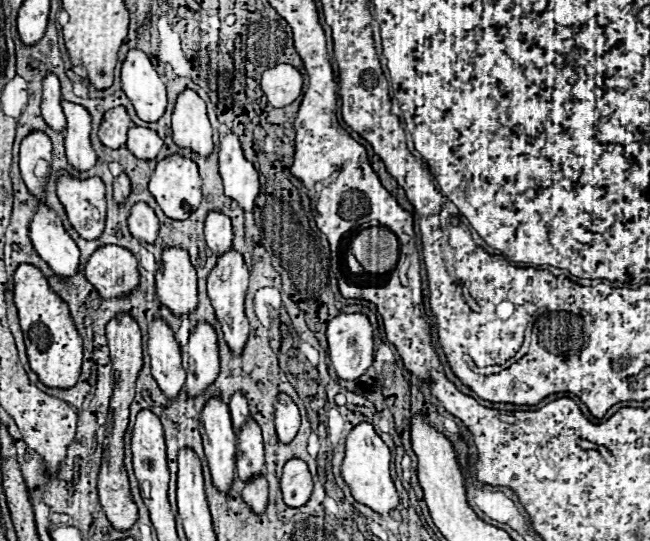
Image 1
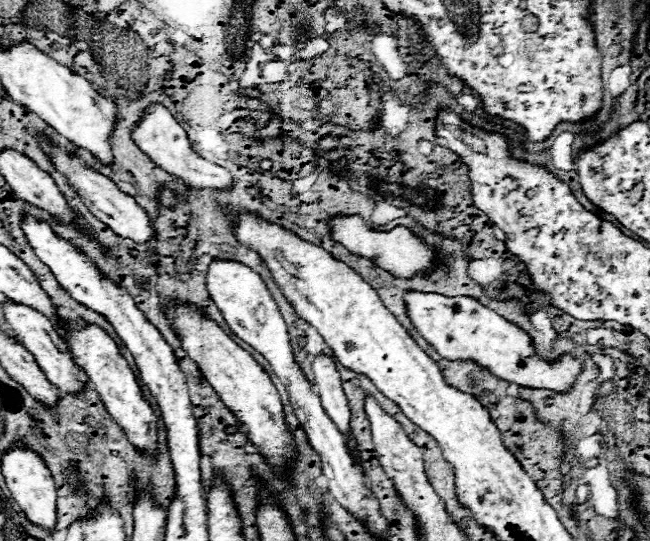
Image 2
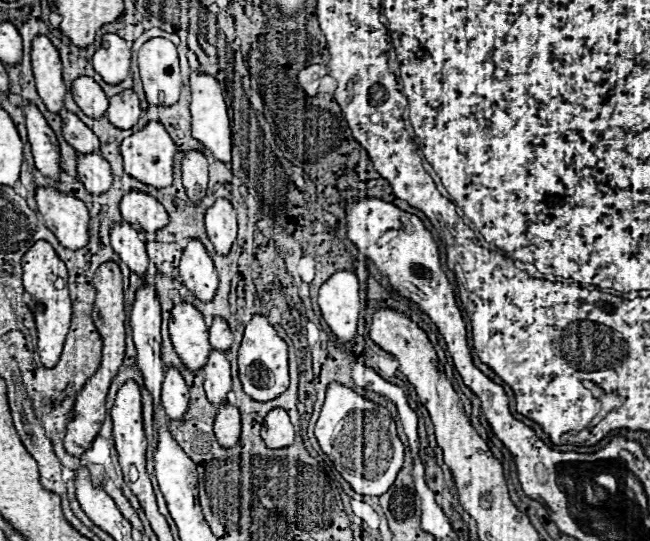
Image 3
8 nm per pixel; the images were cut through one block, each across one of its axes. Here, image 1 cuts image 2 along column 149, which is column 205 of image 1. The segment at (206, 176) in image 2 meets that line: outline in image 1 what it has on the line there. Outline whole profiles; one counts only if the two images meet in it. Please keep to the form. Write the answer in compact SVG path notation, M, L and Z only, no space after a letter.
M184 90L172 110L172 138L178 146L208 156L214 148L212 128L206 116L206 104L196 92Z

